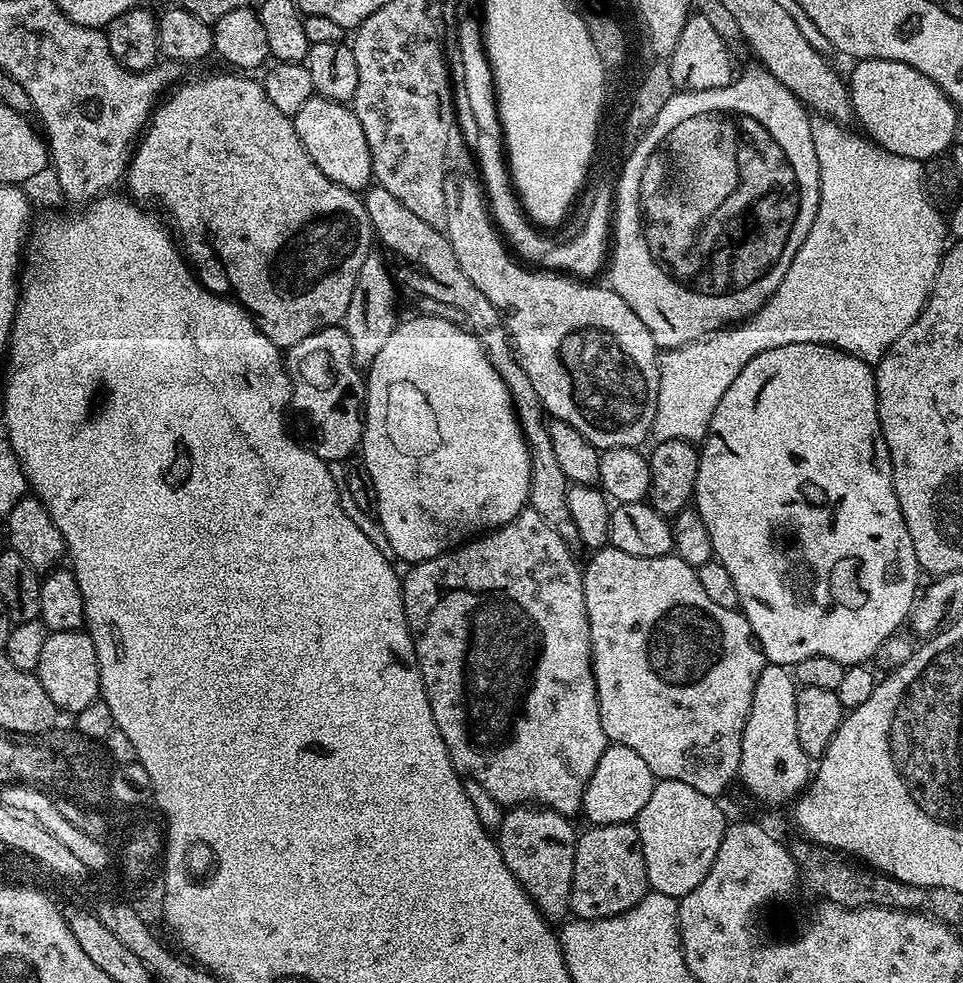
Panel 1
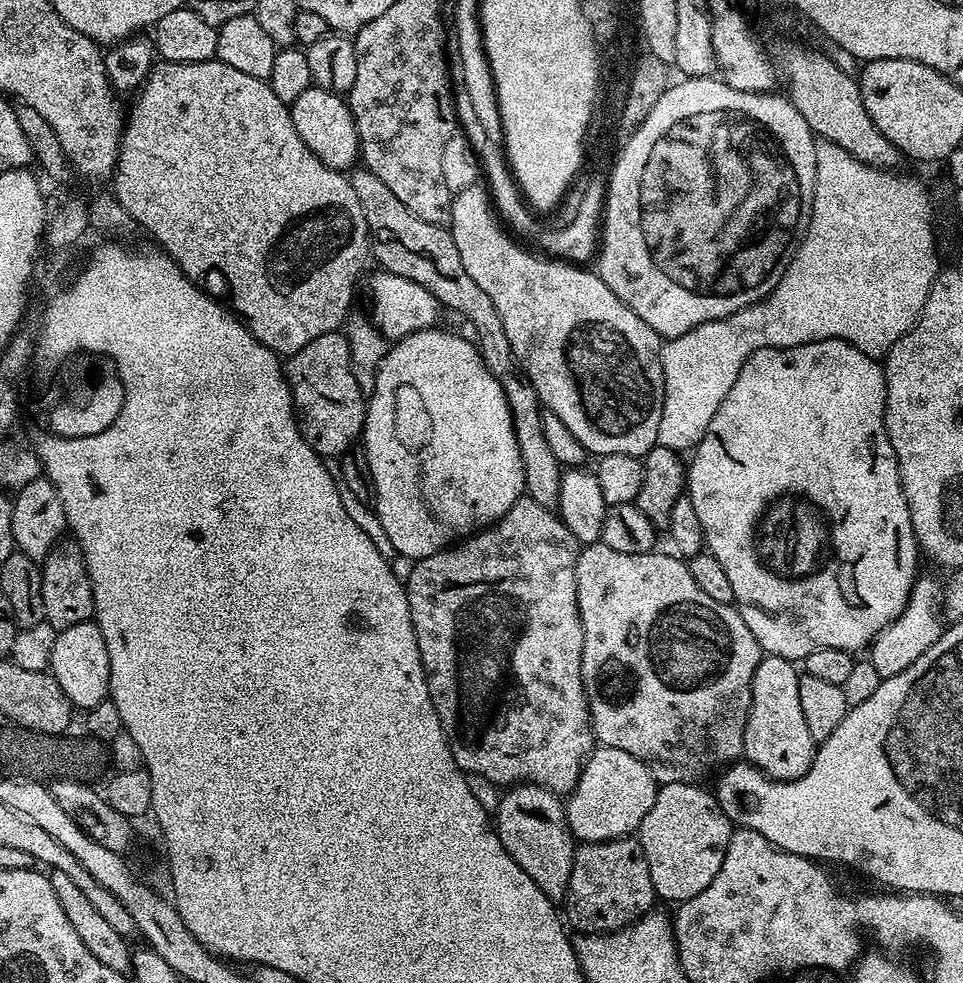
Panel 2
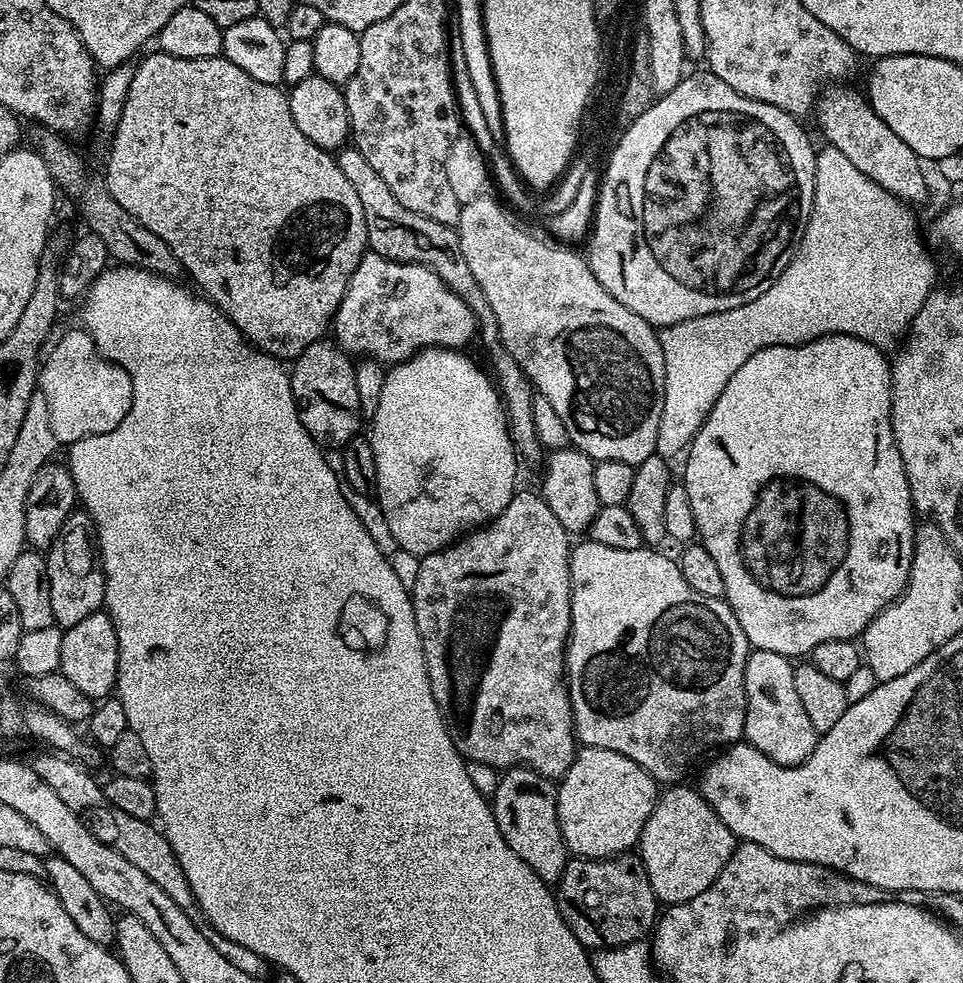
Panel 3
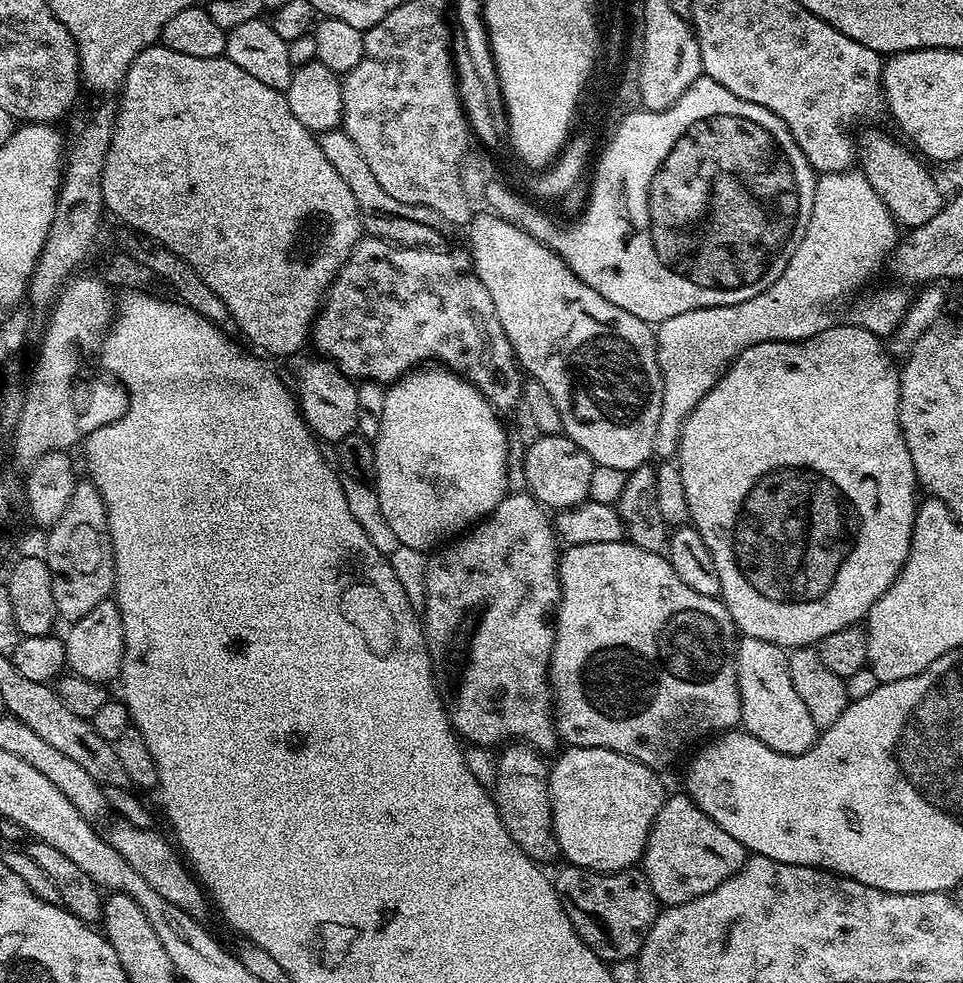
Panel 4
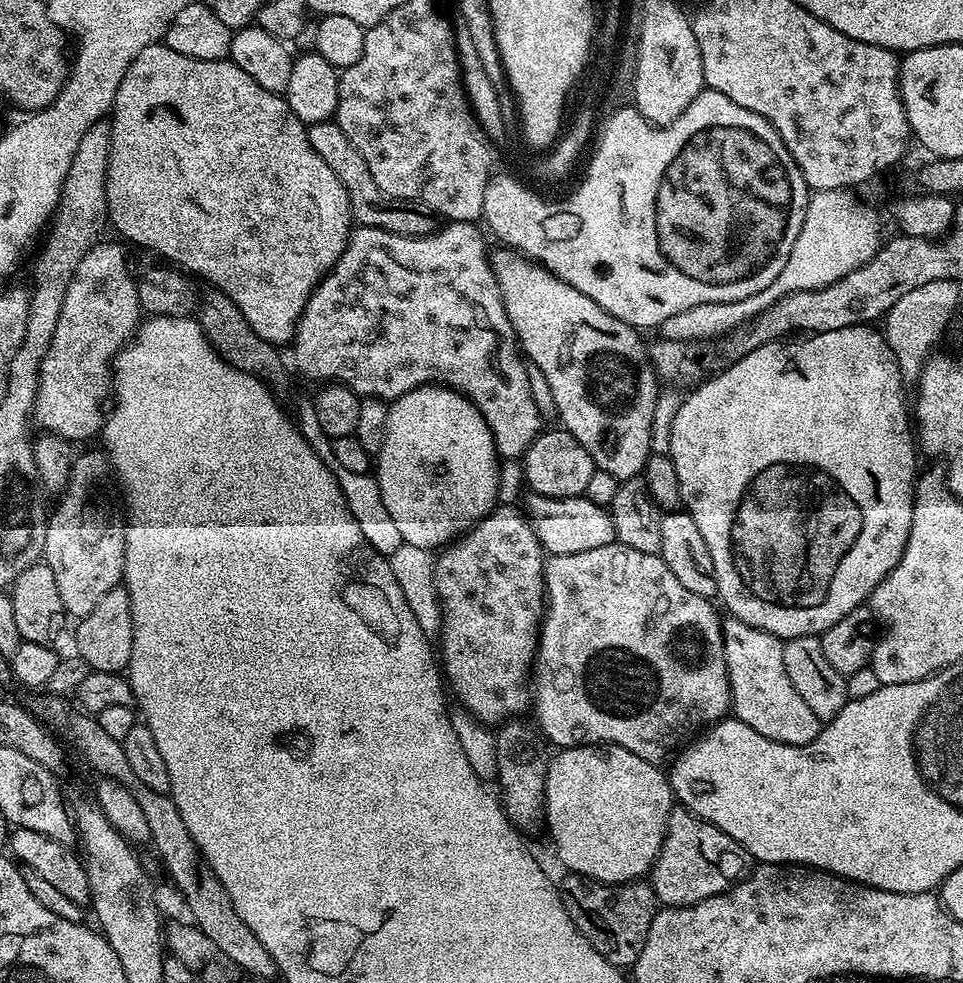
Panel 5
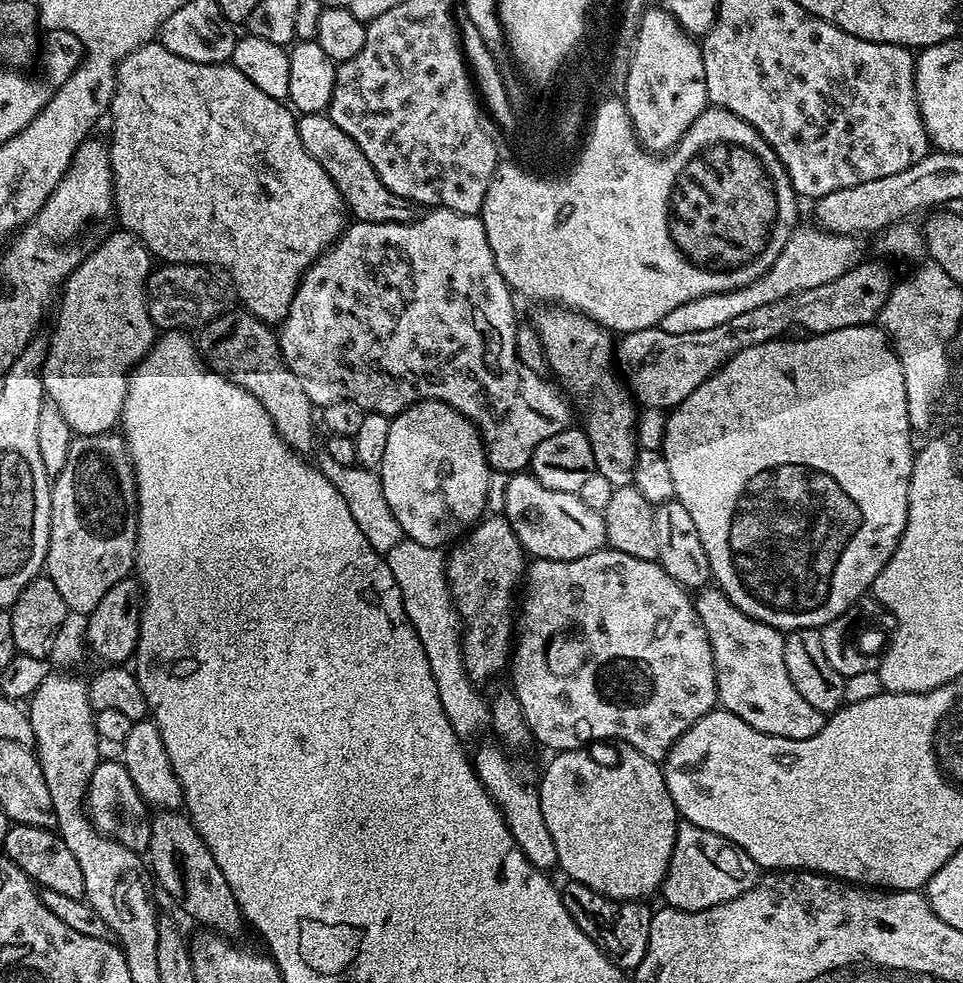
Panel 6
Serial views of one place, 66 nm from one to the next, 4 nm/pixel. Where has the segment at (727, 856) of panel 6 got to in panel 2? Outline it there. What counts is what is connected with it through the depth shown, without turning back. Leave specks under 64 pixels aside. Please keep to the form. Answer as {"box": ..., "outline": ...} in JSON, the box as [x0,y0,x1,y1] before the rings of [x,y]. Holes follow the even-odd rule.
{"box":[638,784,734,902],"outline":[[[661,784],[656,789],[654,806],[642,818],[638,839],[650,866],[650,882],[654,882],[657,897],[683,902],[702,894],[714,874],[722,867],[722,858],[730,842],[734,825],[715,795],[700,784]]]}

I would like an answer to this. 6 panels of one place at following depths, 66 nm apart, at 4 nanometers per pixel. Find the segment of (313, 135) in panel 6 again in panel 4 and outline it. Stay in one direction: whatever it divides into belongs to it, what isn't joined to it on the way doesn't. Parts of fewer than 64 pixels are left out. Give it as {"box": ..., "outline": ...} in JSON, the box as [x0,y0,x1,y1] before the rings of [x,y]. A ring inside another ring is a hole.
{"box":[318,127,450,249],"outline":[[[343,127],[319,133],[318,139],[322,154],[326,154],[330,166],[334,166],[342,182],[350,186],[350,194],[354,194],[354,202],[360,211],[360,223],[367,235],[379,236],[381,240],[398,244],[402,248],[439,249],[443,245],[440,243],[447,238],[450,225],[441,216],[434,214],[434,210],[426,210],[426,206],[410,206],[410,202],[398,202],[398,198],[390,198],[390,194],[386,194],[386,190],[382,190],[382,185],[374,178],[366,158],[362,158],[358,146],[354,146],[350,134],[346,134]]]}

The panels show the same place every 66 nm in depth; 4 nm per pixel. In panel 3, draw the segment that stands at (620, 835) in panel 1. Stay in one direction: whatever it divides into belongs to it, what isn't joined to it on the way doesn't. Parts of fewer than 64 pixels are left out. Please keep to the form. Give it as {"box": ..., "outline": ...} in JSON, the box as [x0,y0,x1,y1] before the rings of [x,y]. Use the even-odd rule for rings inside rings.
{"box":[554,850,658,950],"outline":[[[629,850],[618,856],[608,856],[605,860],[569,859],[566,870],[554,888],[556,905],[574,938],[589,950],[624,948],[635,940],[644,940],[655,929],[658,919],[658,901],[650,886],[646,866],[635,851]]]}

